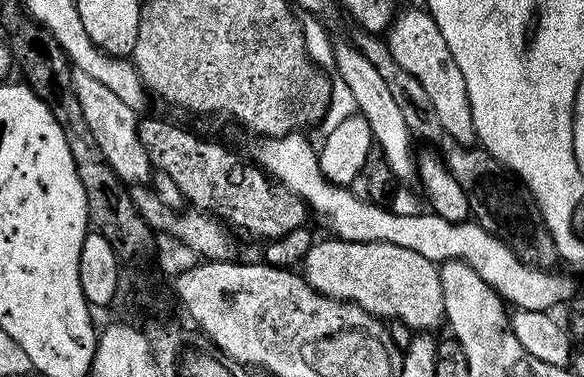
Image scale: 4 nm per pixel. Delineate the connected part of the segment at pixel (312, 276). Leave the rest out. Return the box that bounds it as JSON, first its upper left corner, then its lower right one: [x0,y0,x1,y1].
[302,237,445,333]

